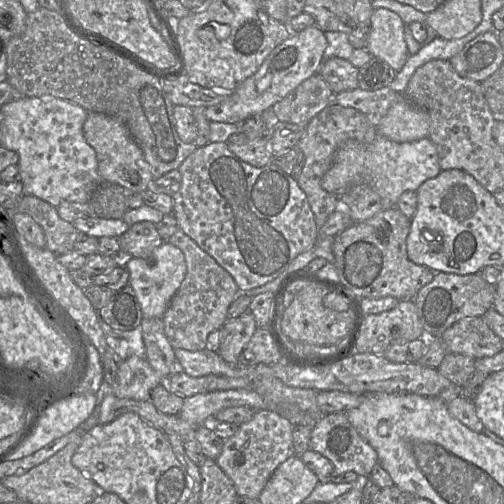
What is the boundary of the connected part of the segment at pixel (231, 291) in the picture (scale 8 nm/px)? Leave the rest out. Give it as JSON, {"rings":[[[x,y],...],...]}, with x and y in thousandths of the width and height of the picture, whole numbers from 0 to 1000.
{"rings":[[[359,454],[325,478],[361,496],[371,526],[369,548],[321,631],[327,663],[347,690],[403,692],[415,663],[450,637],[452,613],[476,573],[460,546]]]}

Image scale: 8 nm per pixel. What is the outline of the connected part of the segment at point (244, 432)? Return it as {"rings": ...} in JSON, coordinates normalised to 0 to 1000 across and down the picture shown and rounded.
{"rings":[[[522,812],[482,833],[472,855],[448,871],[429,913],[472,962],[472,982],[514,984],[544,933],[585,903],[579,853],[581,841],[571,831],[544,813]]]}

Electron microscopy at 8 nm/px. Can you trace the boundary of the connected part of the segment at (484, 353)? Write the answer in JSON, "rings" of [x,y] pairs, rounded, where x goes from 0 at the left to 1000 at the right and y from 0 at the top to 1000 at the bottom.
{"rings":[[[923,629],[903,639],[873,667],[887,700],[909,700],[940,712],[974,708],[996,694],[998,675],[962,641],[956,629]]]}

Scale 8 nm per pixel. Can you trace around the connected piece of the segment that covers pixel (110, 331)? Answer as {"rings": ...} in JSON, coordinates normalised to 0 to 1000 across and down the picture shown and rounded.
{"rings":[[[196,617],[194,637],[208,663],[214,687],[236,714],[248,714],[258,706],[290,710],[290,690],[280,645],[258,657],[226,653],[196,625]]]}

